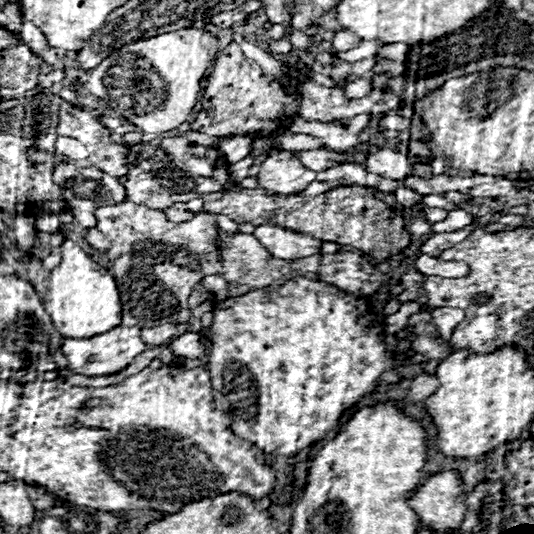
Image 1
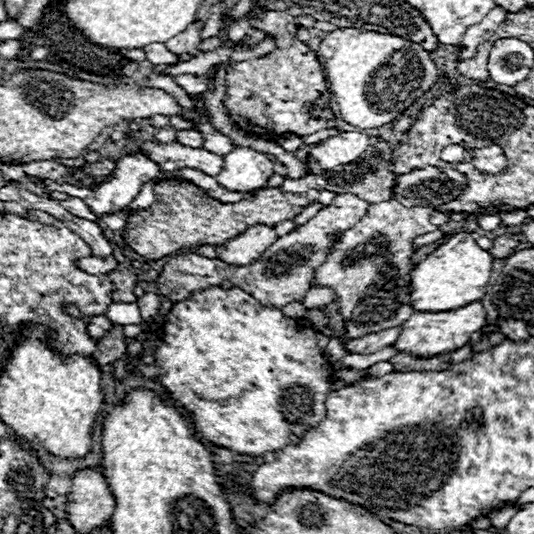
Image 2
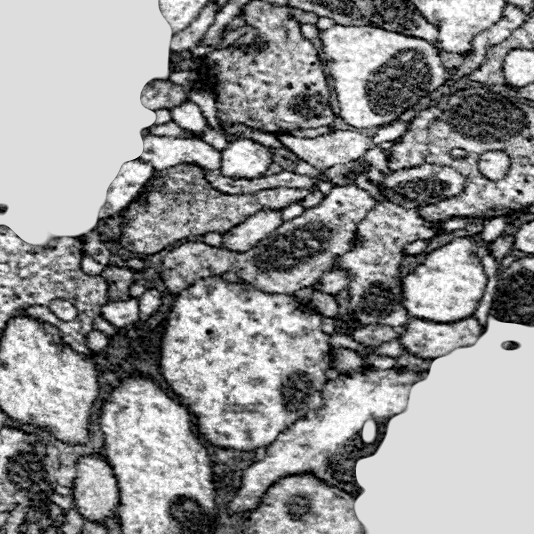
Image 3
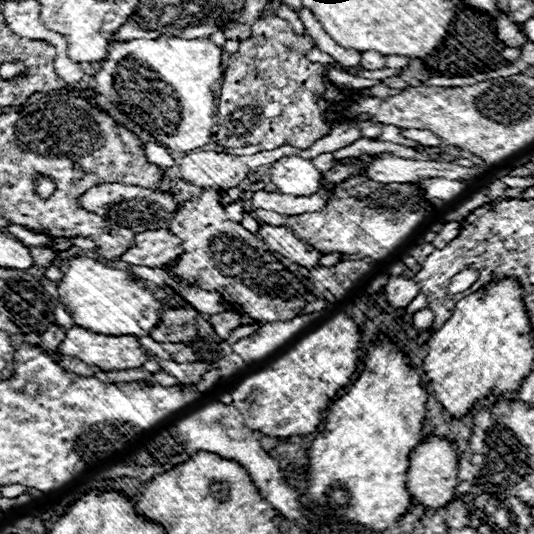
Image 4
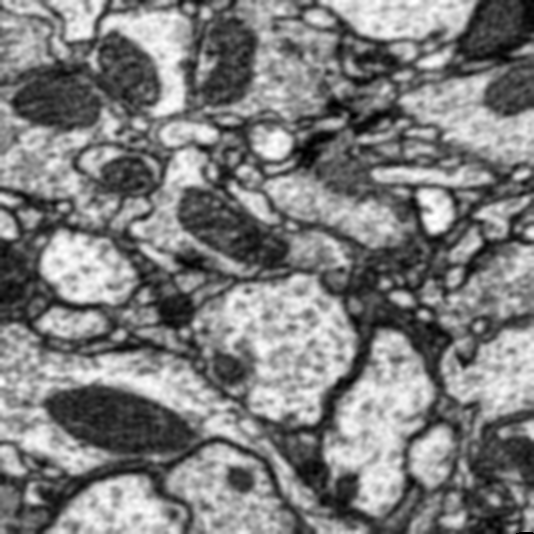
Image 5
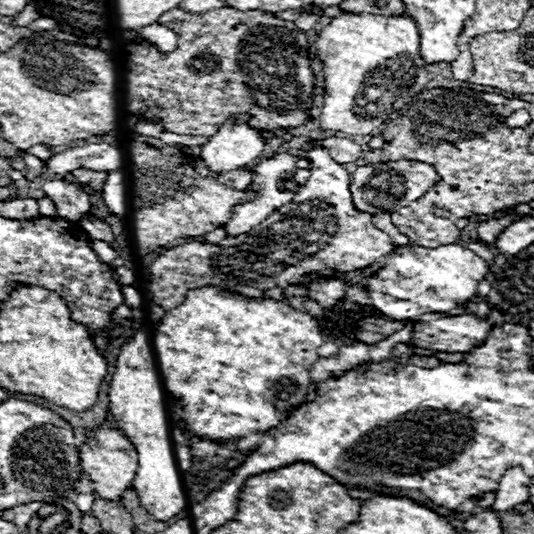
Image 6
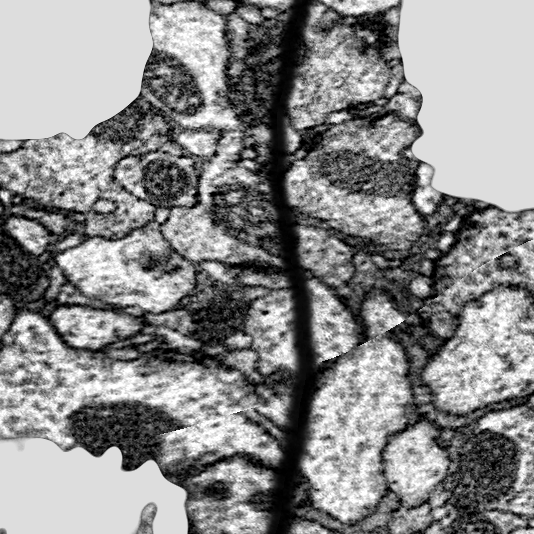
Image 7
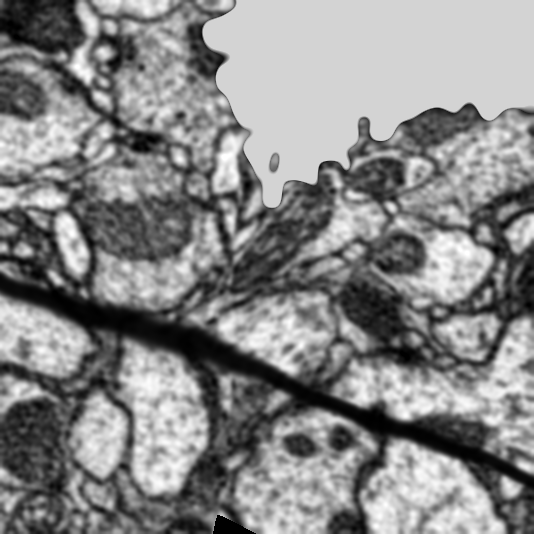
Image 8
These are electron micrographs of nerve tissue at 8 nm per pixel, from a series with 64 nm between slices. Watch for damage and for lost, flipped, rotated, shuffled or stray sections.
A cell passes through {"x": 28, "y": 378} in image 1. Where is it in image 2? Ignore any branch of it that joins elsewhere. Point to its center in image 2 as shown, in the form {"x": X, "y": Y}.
{"x": 514, "y": 329}

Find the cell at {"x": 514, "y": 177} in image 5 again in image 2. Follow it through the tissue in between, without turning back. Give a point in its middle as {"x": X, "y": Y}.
{"x": 48, "y": 169}

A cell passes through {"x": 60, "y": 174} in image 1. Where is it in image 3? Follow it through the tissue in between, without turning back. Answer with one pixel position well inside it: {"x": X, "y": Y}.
{"x": 414, "y": 188}

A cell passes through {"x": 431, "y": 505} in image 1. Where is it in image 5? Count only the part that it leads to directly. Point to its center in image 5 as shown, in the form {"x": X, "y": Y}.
{"x": 431, "y": 454}

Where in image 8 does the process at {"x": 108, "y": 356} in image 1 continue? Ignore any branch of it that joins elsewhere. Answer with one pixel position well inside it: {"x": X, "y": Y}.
{"x": 472, "y": 339}

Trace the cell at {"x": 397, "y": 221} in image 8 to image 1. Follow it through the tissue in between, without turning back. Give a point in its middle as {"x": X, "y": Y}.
{"x": 84, "y": 303}

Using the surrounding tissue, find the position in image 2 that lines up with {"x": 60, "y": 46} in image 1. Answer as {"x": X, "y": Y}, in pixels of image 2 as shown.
{"x": 462, "y": 36}

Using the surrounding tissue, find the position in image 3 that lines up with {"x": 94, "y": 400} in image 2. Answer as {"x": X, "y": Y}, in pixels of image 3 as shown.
{"x": 95, "y": 398}

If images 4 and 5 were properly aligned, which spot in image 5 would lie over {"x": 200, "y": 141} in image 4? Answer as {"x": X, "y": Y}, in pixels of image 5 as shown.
{"x": 175, "y": 108}

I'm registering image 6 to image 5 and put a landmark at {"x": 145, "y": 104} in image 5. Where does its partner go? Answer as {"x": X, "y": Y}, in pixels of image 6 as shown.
{"x": 372, "y": 118}

